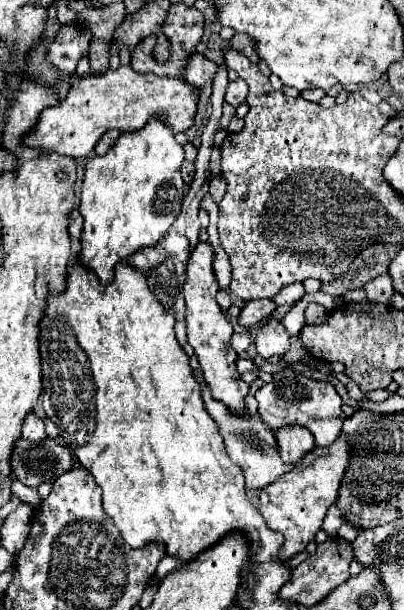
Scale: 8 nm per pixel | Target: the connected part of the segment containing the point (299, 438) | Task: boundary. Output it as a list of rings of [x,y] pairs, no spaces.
[[[289,425],[289,427],[281,427],[275,431],[277,443],[279,443],[279,451],[281,451],[281,459],[287,463],[297,463],[301,461],[313,447],[315,441],[311,437],[311,433],[299,425]]]

